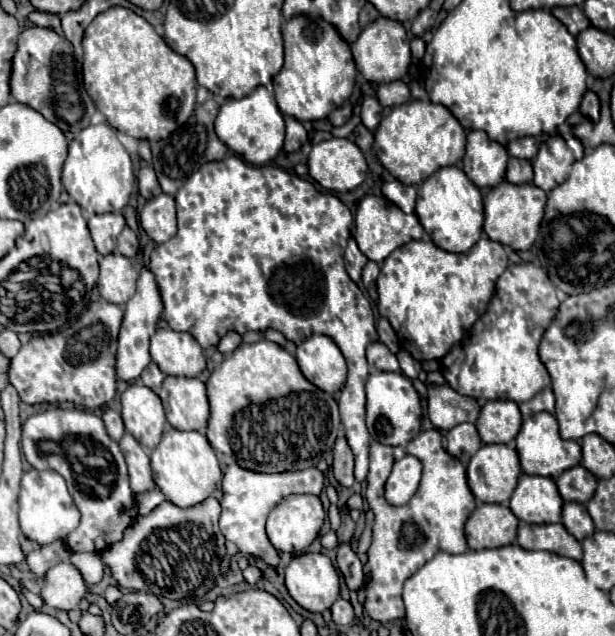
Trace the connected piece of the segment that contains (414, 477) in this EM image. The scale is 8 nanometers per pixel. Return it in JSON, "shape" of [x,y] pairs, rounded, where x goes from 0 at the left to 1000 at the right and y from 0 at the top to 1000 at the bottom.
{"shape":[[[672,715],[649,722],[649,734],[639,734],[626,756],[626,785],[633,794],[655,794],[678,772],[685,753],[685,728]]]}

